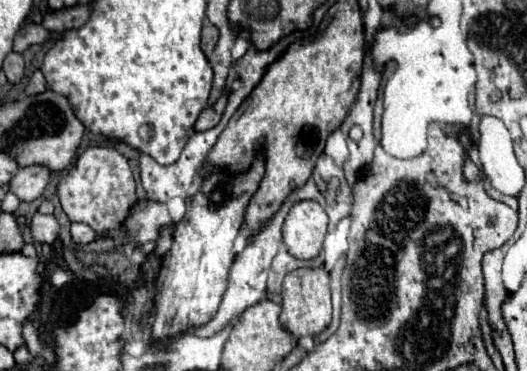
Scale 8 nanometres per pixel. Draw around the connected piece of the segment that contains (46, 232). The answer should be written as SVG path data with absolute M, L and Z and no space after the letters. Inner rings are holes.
M36 213L30 221L30 233L32 233L32 239L38 241L38 243L54 243L56 237L58 237L58 231L60 231L60 225L56 221L54 215L40 215Z

